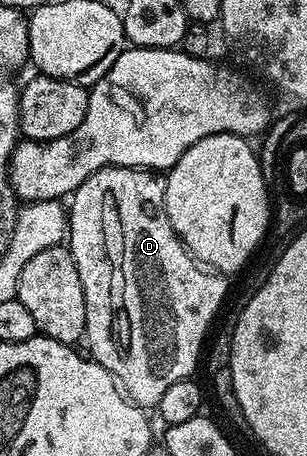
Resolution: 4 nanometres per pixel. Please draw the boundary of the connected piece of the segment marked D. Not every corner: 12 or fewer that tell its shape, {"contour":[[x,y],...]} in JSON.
{"contour":[[156,172],[67,205],[88,352],[142,407],[192,378],[230,282]]}

